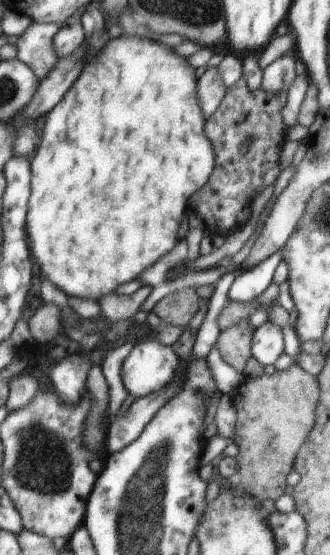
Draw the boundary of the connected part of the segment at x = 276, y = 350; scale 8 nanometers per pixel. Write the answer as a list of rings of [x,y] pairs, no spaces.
[[[265,321],[252,331],[252,356],[262,366],[273,364],[283,353],[280,327]]]

